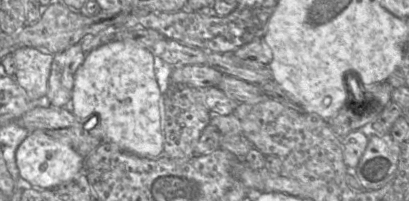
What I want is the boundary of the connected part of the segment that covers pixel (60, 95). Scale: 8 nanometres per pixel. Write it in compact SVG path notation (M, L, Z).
M80 44L53 55L46 102L55 107L70 107L75 74L85 59Z

